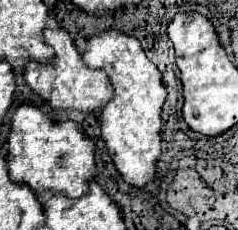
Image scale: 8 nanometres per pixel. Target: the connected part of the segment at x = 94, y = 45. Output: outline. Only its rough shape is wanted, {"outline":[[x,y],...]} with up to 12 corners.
{"outline":[[118,29],[76,47],[104,69],[100,129],[134,187],[156,173],[162,73]]}

